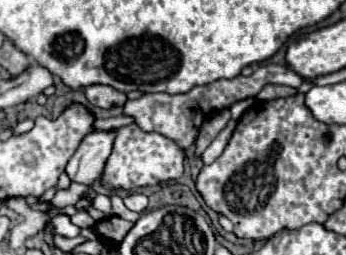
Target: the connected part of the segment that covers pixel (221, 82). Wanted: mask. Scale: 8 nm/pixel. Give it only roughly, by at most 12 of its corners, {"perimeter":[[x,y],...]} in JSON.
{"perimeter":[[285,65],[217,79],[183,95],[125,101],[137,127],[193,145],[205,117],[257,97],[265,85],[299,87]]}

